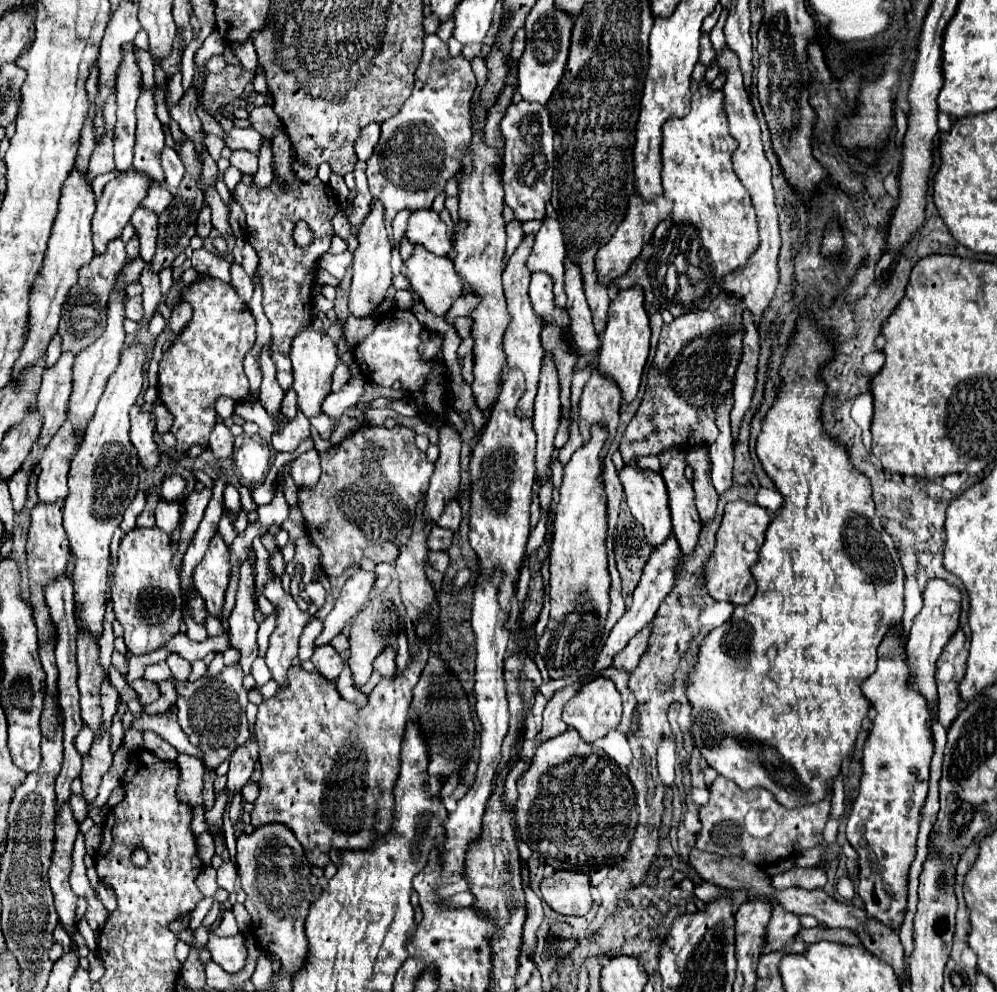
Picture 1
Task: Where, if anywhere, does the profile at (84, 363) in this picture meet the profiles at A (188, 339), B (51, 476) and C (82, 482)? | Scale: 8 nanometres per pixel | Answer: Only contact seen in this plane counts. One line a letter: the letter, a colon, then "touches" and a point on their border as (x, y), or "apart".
A: apart
B: touches (72, 423)
C: touches (103, 389)

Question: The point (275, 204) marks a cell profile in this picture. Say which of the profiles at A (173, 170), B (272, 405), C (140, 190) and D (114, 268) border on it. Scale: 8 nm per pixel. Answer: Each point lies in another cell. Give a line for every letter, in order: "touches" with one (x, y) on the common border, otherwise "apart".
A: apart
B: touches (275, 367)
C: apart
D: apart

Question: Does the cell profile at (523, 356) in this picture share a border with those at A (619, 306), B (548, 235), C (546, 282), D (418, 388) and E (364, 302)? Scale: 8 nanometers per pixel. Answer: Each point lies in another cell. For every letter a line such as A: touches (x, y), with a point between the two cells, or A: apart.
A: apart
B: touches (529, 255)
C: touches (531, 301)
D: apart
E: apart

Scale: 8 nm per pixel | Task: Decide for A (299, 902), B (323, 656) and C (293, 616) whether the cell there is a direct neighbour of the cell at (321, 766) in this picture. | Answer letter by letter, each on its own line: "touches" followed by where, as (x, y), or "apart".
A: touches (294, 836)
B: touches (325, 676)
C: touches (287, 677)

